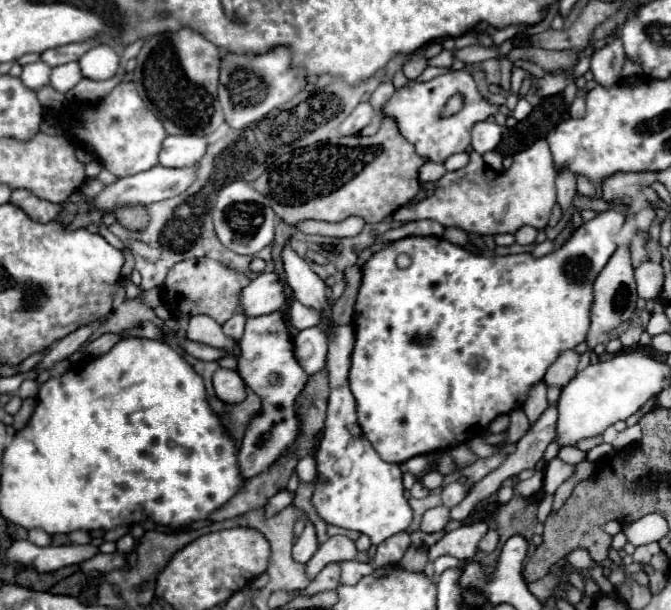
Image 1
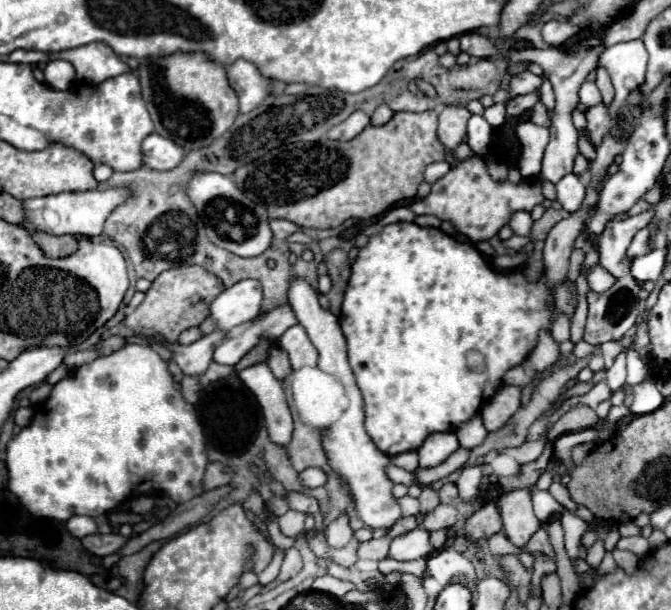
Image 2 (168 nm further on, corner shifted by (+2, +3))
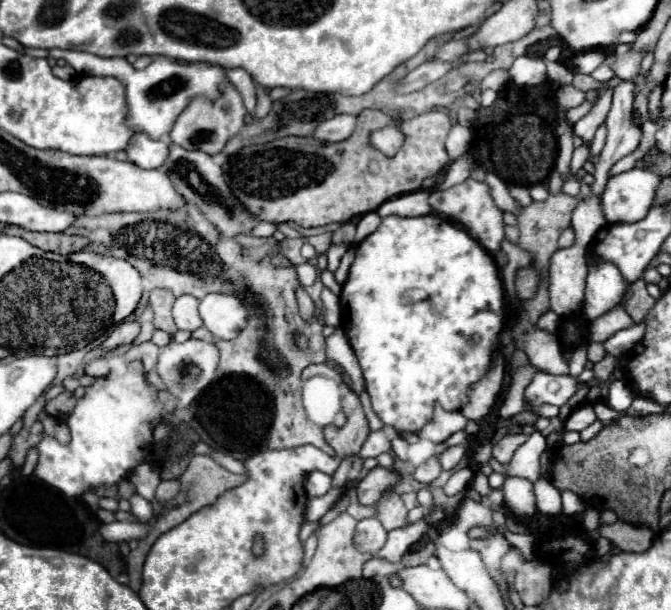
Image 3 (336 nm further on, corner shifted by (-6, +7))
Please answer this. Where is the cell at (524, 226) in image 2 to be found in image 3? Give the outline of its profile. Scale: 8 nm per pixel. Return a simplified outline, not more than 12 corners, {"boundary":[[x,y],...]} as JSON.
{"boundary":[[487,172],[485,184],[495,206],[503,212],[519,214],[521,206],[511,198],[507,184]]}

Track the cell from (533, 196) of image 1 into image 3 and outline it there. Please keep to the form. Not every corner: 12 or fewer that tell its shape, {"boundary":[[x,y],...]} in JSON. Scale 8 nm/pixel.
{"boundary":[[473,178],[433,192],[431,208],[457,220],[489,254],[505,238],[503,212]]}

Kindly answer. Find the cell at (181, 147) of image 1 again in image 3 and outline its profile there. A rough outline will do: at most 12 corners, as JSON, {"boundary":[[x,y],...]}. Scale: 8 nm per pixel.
{"boundary":[[135,134],[125,148],[139,168],[159,168],[167,162],[163,140]]}

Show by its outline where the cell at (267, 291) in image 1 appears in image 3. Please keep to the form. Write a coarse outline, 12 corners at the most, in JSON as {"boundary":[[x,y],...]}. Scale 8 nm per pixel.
{"boundary":[[207,294],[199,304],[203,326],[233,340],[247,324],[235,294]]}

